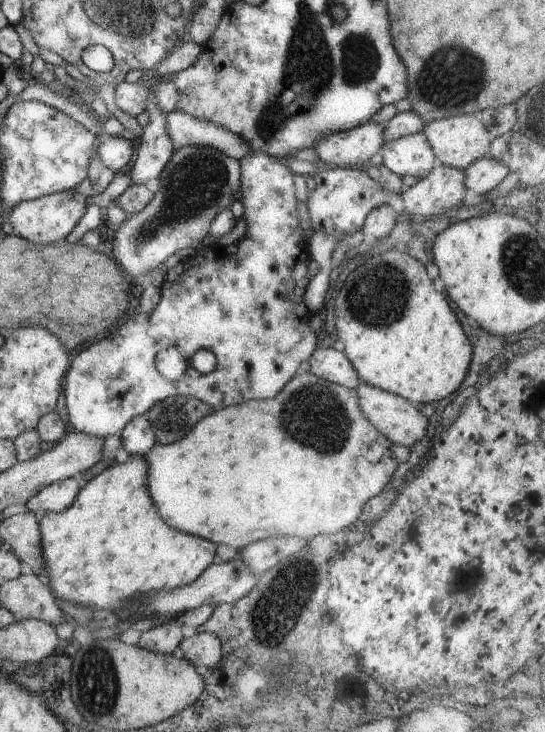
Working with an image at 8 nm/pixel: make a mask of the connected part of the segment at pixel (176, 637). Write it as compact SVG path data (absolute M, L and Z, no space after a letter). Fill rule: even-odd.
M166 621L142 632L137 645L155 653L172 654L183 638L182 624Z

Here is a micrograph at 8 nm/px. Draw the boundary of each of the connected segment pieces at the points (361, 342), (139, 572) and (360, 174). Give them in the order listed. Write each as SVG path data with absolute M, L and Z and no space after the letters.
M382 250L350 272L336 298L336 332L344 343L343 353L358 373L359 380L380 390L394 393L421 406L454 394L471 363L473 348L446 301L434 287L426 267L414 257L397 250Z
M129 455L124 463L113 463L99 472L92 480L89 480L76 495L74 502L61 513L47 512L40 515L39 529L41 532L41 545L43 552L43 559L47 568L47 576L49 578L49 585L53 593L59 599L67 600L69 603L74 603L82 606L85 610L92 610L94 608L110 610L117 614L118 609L125 609L126 607L135 607L135 602L150 591L160 591L166 589L173 589L186 586L194 582L213 562L217 551L217 544L212 541L186 534L185 532L176 530L174 527L168 526L164 519L157 511L156 505L149 493L148 478L148 463L145 456Z
M321 166L313 177L316 188L307 198L306 206L314 231L325 232L326 234L337 232L353 234L361 230L365 218L372 212L372 209L378 208L378 206L390 205L397 212L404 209L402 192L391 193L384 190L362 168Z

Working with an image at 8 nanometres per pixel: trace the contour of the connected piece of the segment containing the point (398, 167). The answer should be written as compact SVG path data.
M423 132L386 141L380 152L383 165L401 177L425 177L438 164L433 148Z

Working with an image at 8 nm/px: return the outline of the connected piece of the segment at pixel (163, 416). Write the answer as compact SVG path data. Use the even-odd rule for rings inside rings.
M190 395L168 397L154 404L144 415L149 418L157 442L169 445L190 432L190 429L215 410Z

